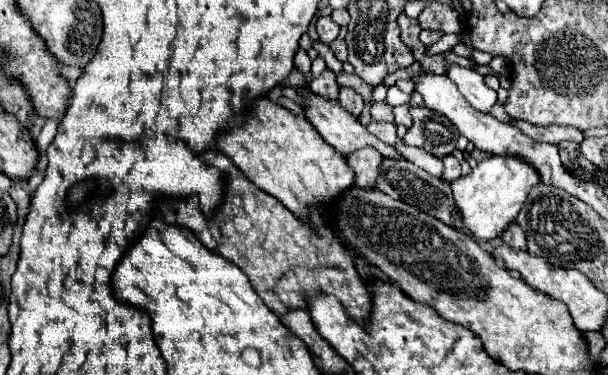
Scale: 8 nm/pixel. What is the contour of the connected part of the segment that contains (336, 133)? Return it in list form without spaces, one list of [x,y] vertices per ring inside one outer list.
[[[308,89],[302,91],[302,97],[304,97],[304,101],[306,101],[306,109],[304,109],[304,111],[306,111],[308,121],[316,127],[316,131],[322,135],[322,139],[324,139],[328,145],[332,145],[340,155],[348,157],[348,155],[352,155],[354,151],[362,149],[362,147],[374,147],[374,149],[380,151],[380,155],[386,157],[386,159],[396,159],[396,161],[402,161],[402,159],[404,159],[392,145],[382,143],[382,141],[376,139],[374,135],[368,135],[368,129],[362,127],[358,119],[352,119],[352,115],[348,115],[348,111],[340,109],[340,103],[338,103],[338,101],[316,99],[314,95],[310,95]]]

